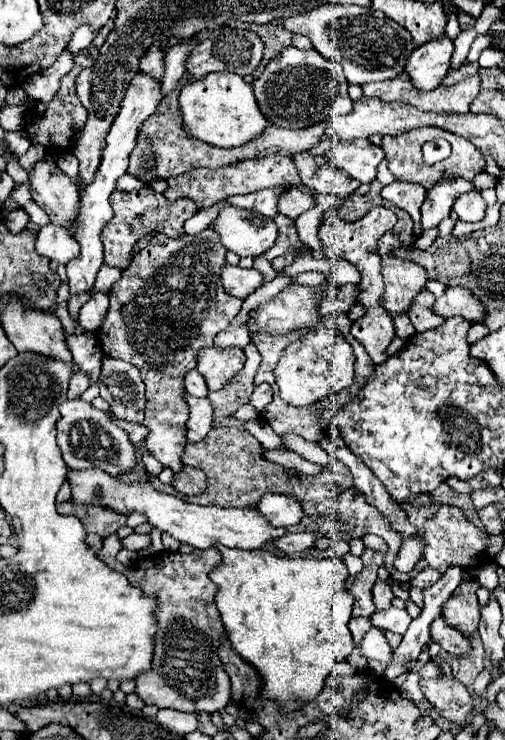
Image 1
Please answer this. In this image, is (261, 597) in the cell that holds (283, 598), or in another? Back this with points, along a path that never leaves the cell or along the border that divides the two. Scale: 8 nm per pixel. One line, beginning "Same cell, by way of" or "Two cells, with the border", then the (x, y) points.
Same cell, by way of (272, 598)

